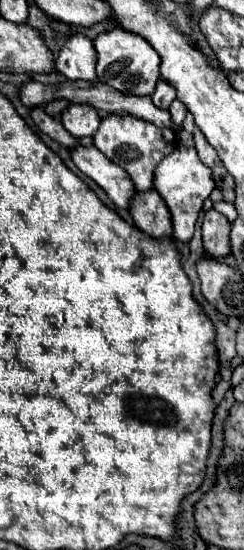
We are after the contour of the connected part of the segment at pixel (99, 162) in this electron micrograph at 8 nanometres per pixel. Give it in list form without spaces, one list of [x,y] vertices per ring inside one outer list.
[[[74,146],[70,148],[72,162],[78,166],[78,170],[86,176],[90,176],[98,186],[106,190],[110,200],[120,206],[128,208],[132,196],[134,196],[134,184],[126,170],[122,170],[118,164],[110,162],[98,148],[94,146]]]

